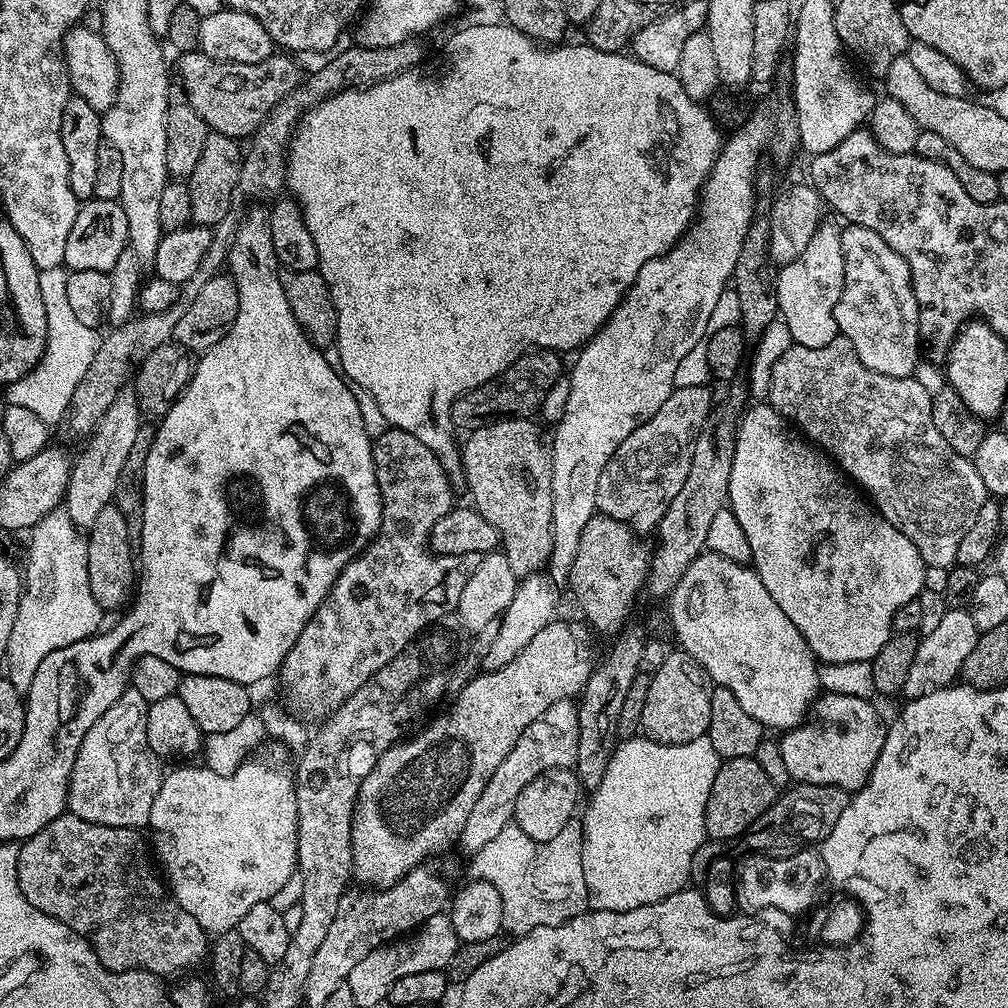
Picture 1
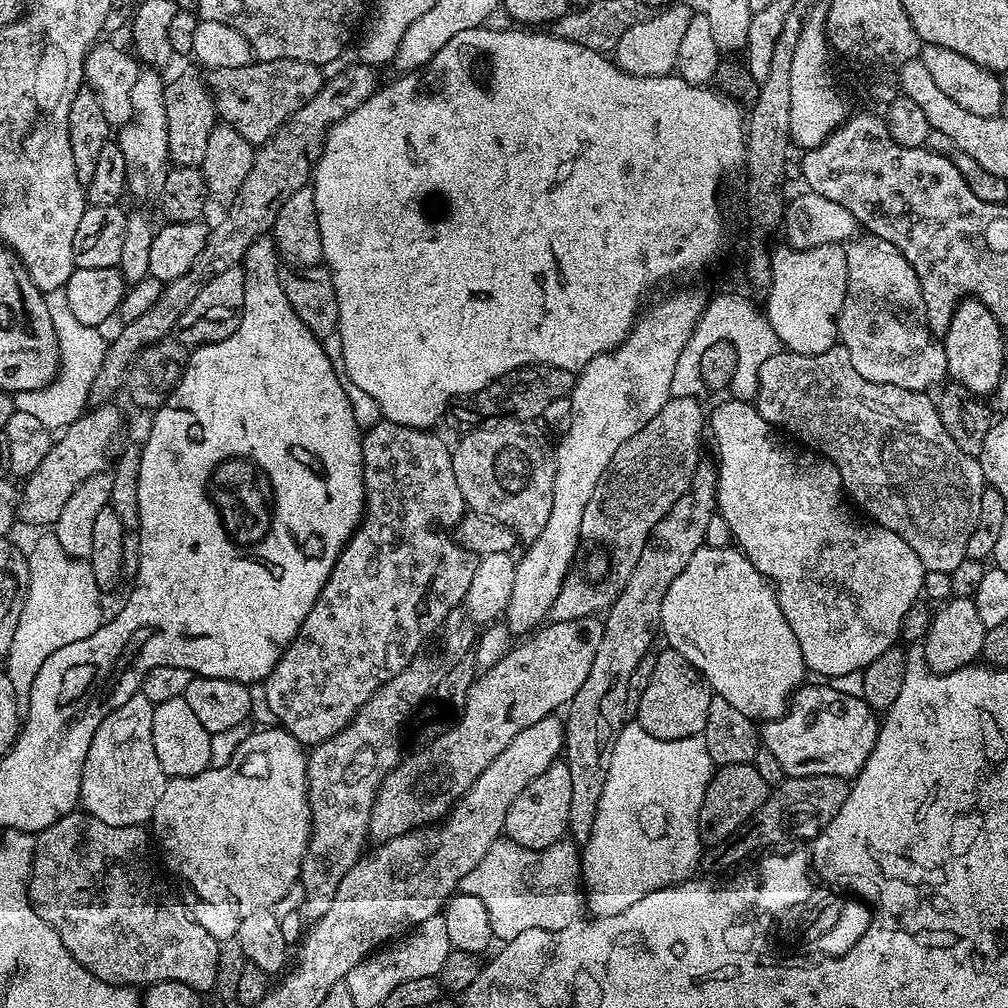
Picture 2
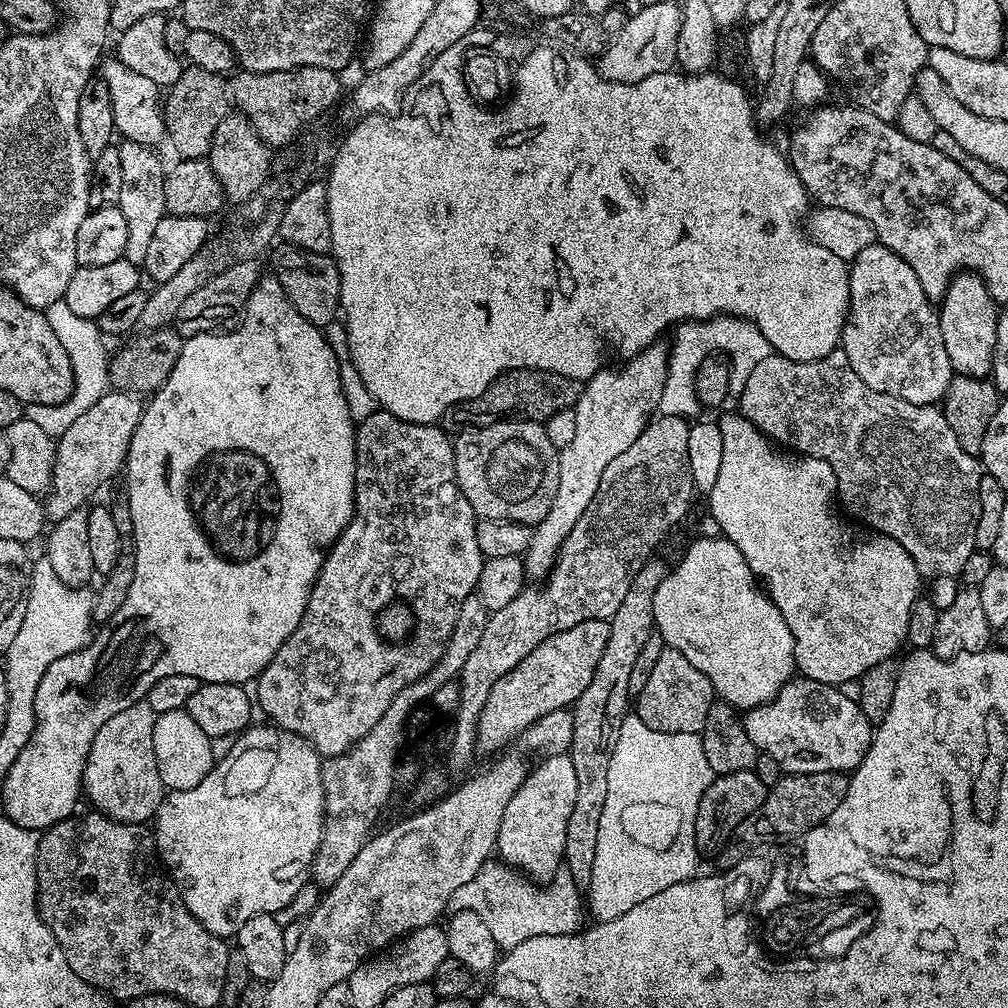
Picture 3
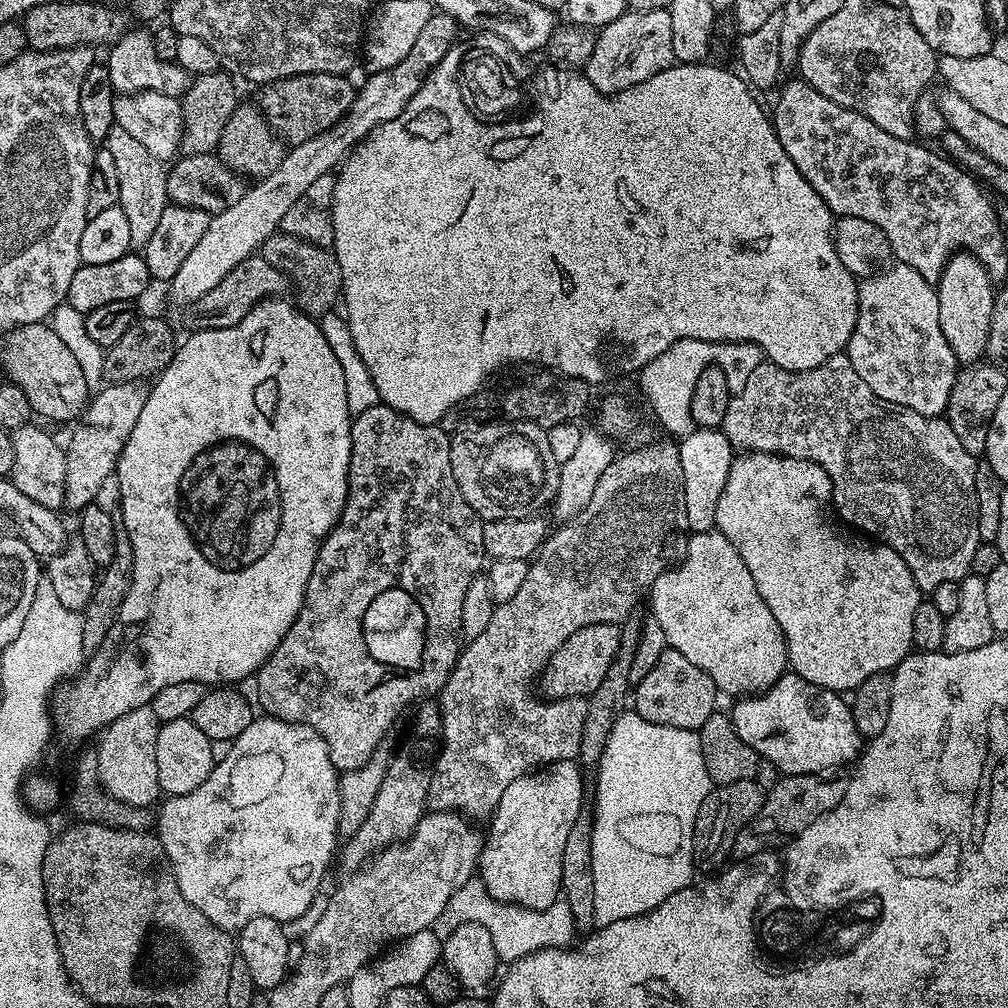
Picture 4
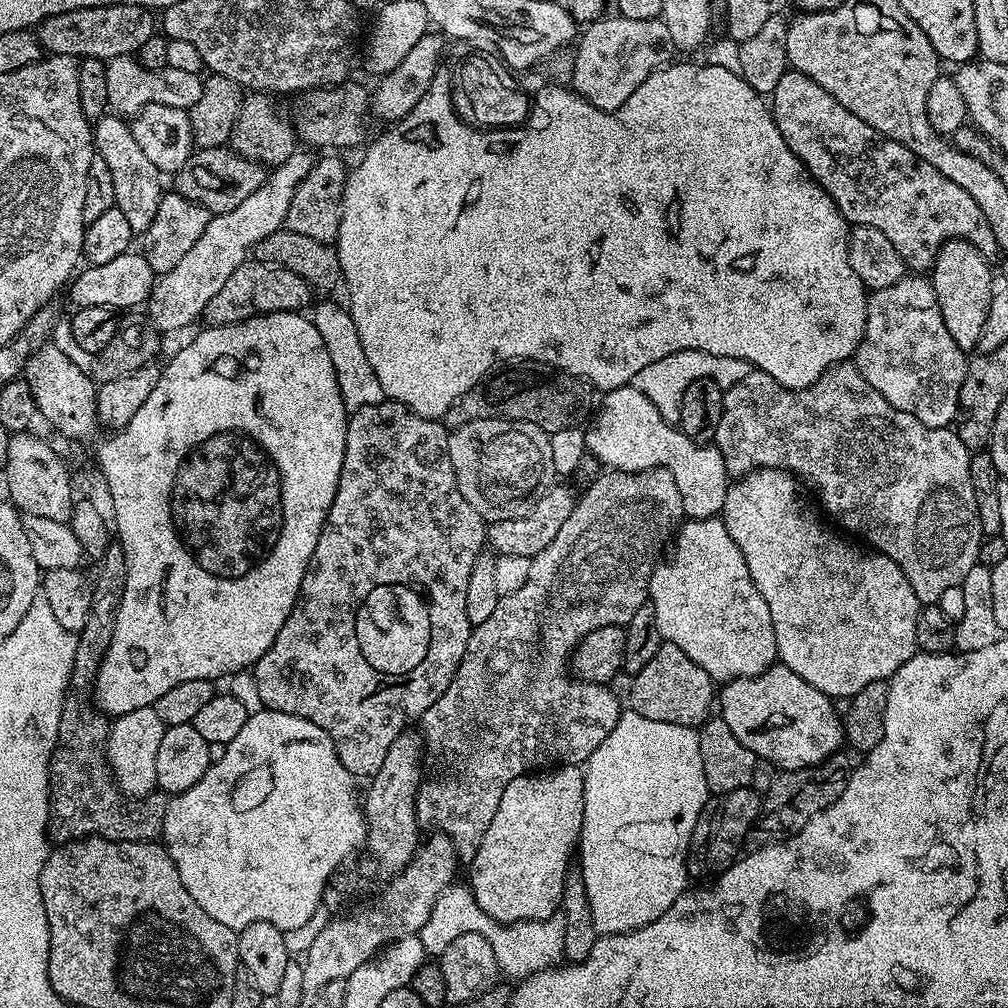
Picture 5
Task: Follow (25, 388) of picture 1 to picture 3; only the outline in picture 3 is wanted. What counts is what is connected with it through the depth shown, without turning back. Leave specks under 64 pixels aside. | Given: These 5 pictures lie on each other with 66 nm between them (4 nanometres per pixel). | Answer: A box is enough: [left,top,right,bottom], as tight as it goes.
[26,299,110,438]

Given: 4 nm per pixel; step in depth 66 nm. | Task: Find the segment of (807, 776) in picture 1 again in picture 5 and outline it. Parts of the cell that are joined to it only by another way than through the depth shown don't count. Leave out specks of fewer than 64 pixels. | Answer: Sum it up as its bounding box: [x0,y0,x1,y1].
[718,663,845,772]

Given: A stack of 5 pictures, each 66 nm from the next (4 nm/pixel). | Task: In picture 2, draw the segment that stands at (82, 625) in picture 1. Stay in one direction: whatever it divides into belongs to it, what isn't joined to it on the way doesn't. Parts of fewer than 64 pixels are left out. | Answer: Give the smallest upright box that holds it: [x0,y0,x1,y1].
[6,534,102,706]

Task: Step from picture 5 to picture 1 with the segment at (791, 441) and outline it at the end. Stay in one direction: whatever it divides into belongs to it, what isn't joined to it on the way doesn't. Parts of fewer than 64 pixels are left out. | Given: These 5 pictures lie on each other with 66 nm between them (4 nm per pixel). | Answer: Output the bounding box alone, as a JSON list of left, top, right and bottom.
[766,334,990,569]

